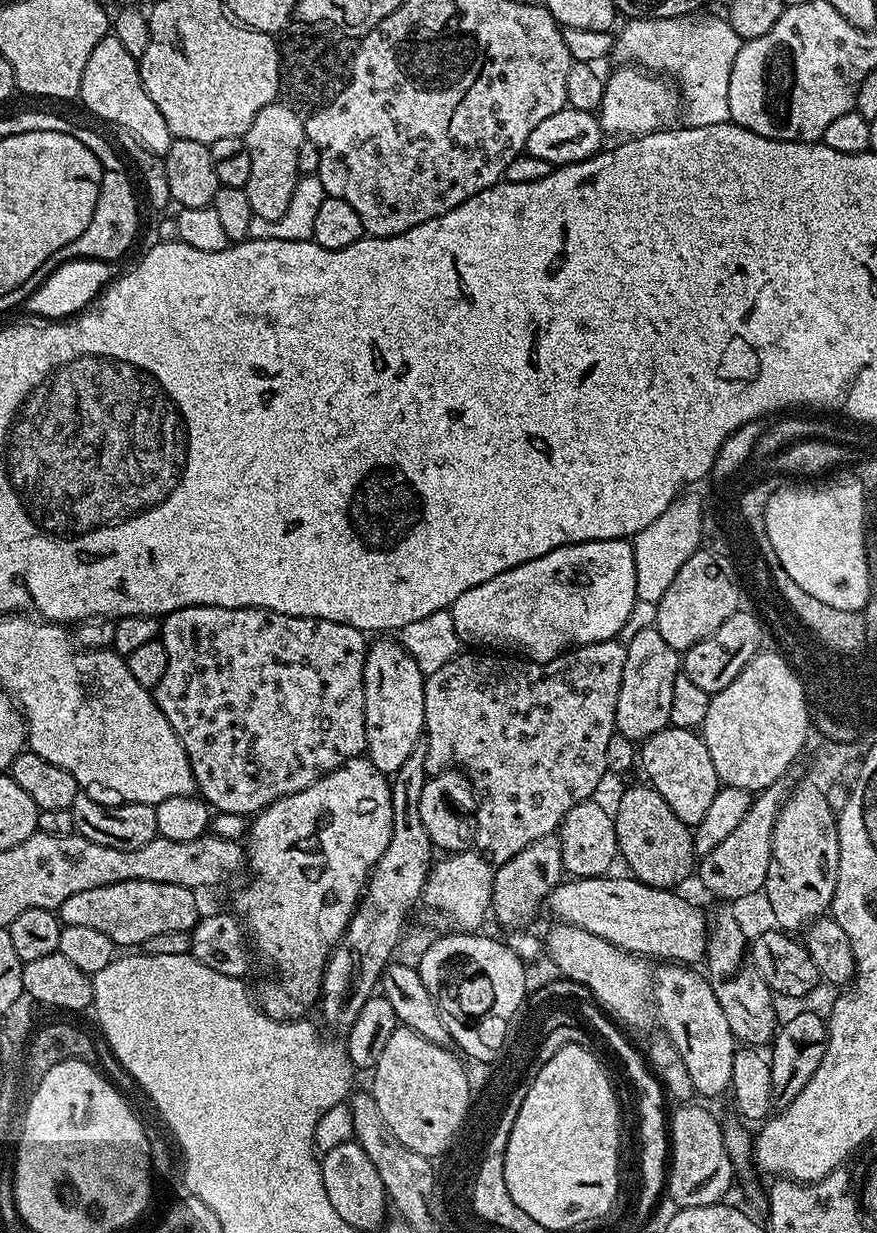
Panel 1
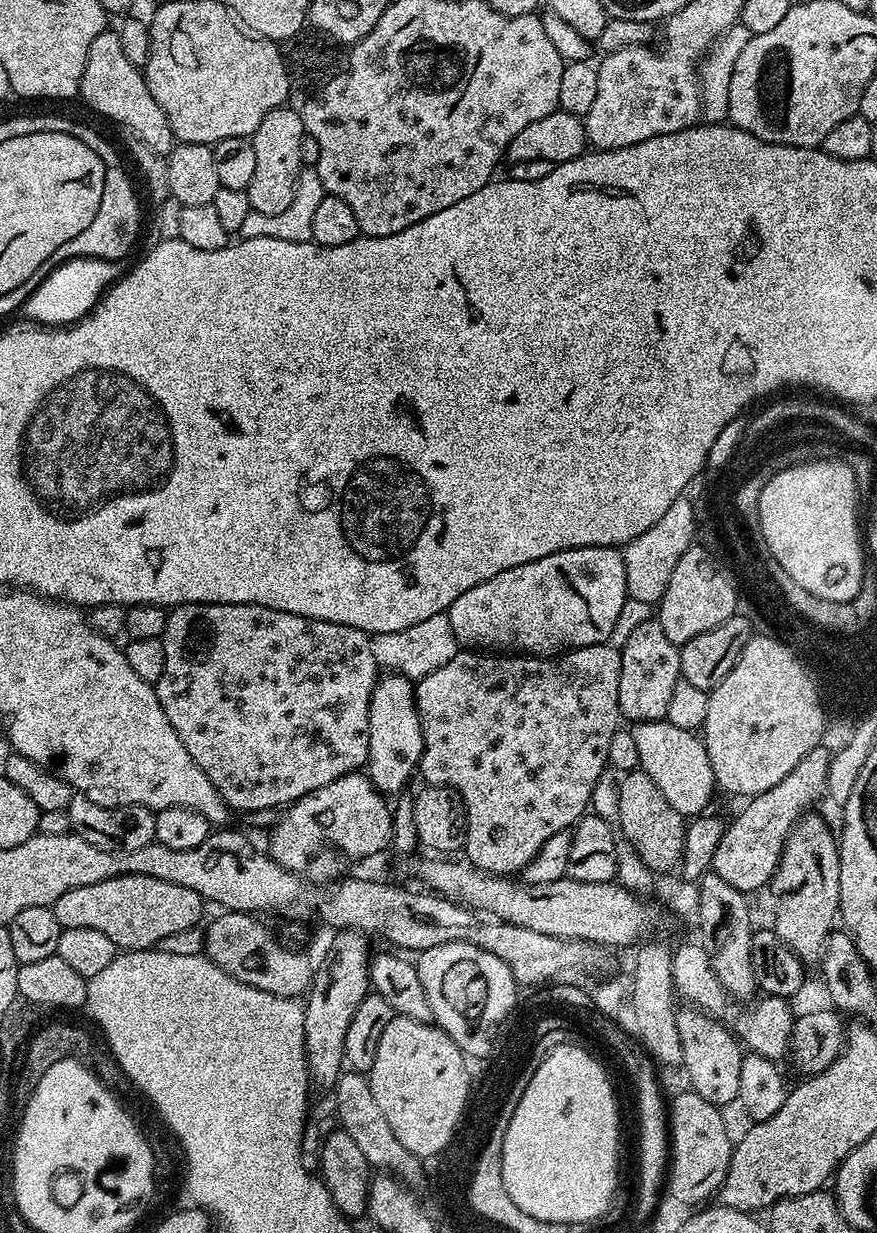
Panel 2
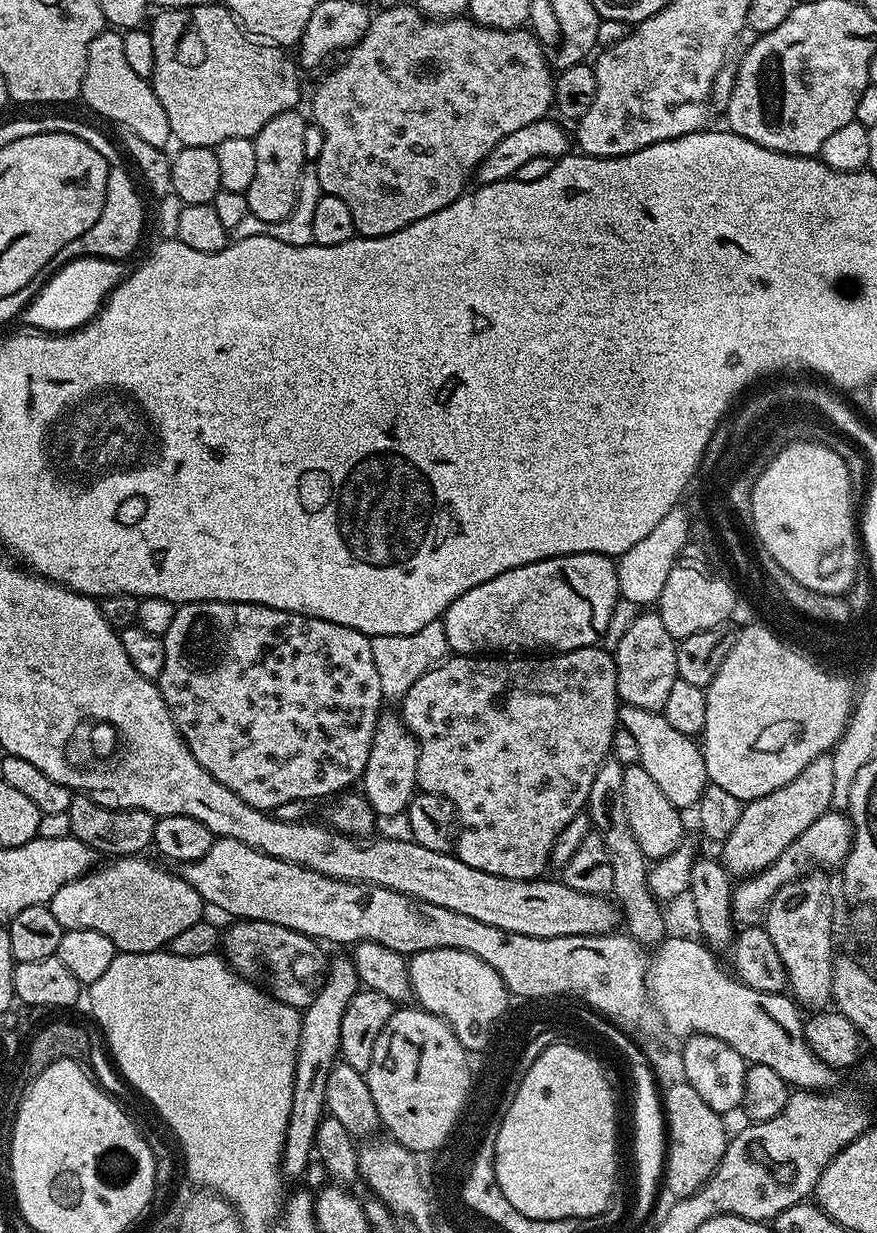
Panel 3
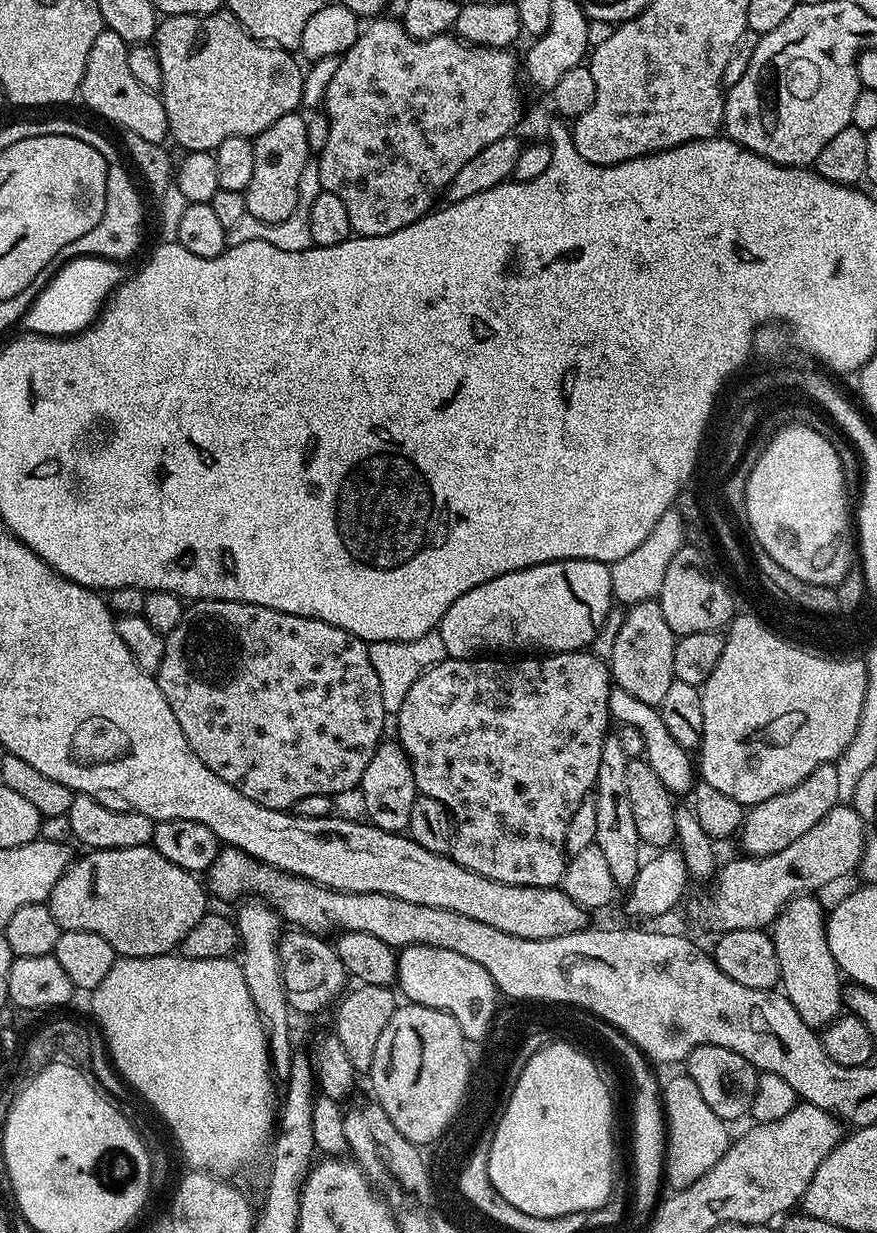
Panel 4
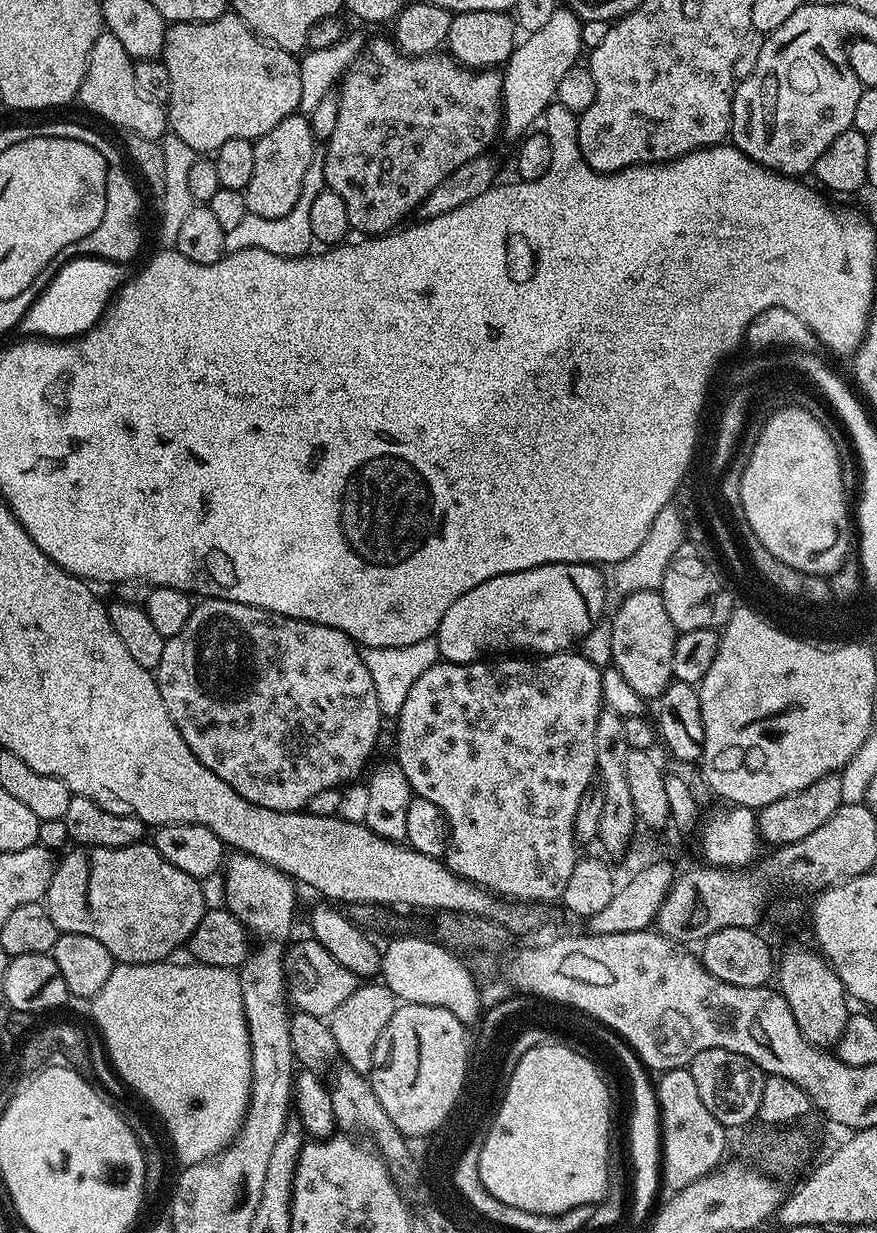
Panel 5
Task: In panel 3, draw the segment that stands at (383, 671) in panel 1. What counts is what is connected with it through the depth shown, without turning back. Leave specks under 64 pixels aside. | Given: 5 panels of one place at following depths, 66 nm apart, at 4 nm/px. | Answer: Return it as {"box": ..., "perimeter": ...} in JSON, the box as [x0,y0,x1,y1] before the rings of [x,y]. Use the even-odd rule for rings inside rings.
{"box":[362,710,420,817],"perimeter":[[[388,710],[381,711],[374,742],[370,746],[370,758],[366,758],[366,770],[362,777],[362,795],[377,817],[396,816],[407,813],[408,803],[417,791],[416,771],[420,747],[414,734],[404,725],[403,719]]]}

